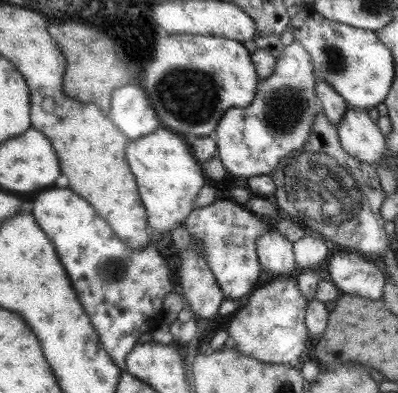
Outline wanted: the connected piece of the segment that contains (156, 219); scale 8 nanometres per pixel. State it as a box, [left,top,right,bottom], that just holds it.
[125,129,207,235]

